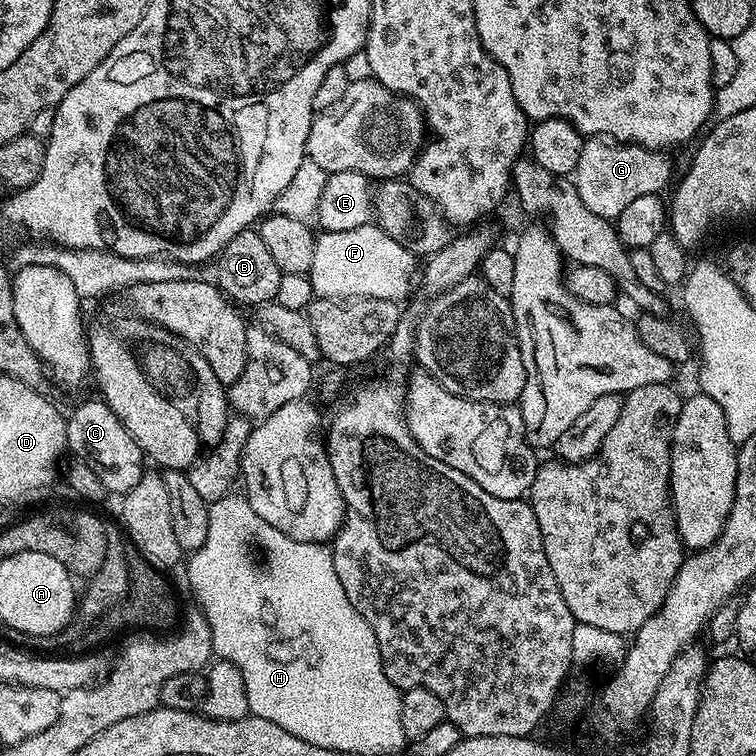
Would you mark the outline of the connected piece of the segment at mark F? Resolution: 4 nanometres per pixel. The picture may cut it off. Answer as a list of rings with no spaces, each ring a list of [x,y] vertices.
[[[369,222],[354,230],[321,231],[314,246],[314,266],[310,266],[307,276],[316,296],[339,300],[357,296],[404,302],[409,299],[408,291],[414,288],[412,271],[415,268],[417,271],[417,257],[406,250],[406,246],[394,242],[394,238],[375,223]]]

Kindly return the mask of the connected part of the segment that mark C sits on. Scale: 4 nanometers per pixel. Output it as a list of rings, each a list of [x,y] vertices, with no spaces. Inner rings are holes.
[[[102,398],[88,400],[73,410],[67,417],[68,443],[67,447],[75,459],[86,462],[98,478],[102,478],[105,493],[117,492],[117,497],[123,498],[127,492],[134,490],[138,478],[146,471],[144,451],[134,442],[130,430],[122,426],[118,414],[110,410],[110,406]]]

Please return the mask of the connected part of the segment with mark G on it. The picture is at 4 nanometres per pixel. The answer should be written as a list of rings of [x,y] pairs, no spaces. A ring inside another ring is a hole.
[[[588,138],[581,146],[581,157],[574,171],[574,183],[578,198],[586,202],[602,218],[615,221],[616,217],[642,194],[660,194],[672,176],[672,164],[660,150],[641,148],[631,142],[605,142],[600,138]]]

